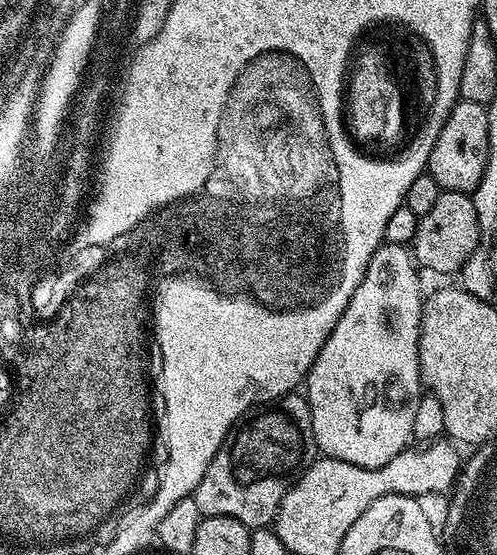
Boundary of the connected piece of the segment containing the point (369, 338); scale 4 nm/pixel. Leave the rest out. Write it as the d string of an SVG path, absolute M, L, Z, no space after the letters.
M385 242L378 245L377 250L373 253L371 260L367 264L367 268L363 272L363 280L359 284L359 288L355 288L355 292L351 296L343 316L339 316L331 336L327 336L319 356L313 361L313 366L307 375L307 387L309 386L307 401L309 403L309 411L311 412L313 435L317 441L318 451L324 457L347 460L347 464L355 464L359 468L374 470L391 460L395 460L395 456L399 456L410 445L413 438L413 425L415 424L415 408L419 408L419 400L423 397L419 352L417 351L419 336L421 335L421 308L423 305L420 276L422 277L418 267L415 265L412 253L405 246L396 246L394 242Z

